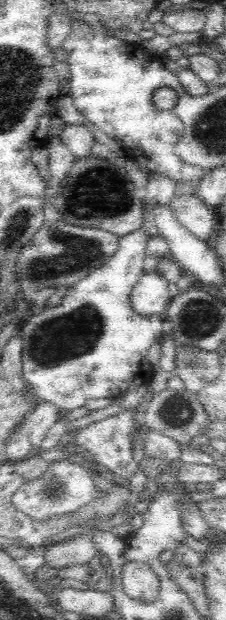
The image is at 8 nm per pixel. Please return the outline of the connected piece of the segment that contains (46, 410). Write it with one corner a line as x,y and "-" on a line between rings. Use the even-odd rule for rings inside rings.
39,401
37,407
24,420
24,424
20,428
28,435
34,450
37,450
42,444
50,427
58,422
59,411
54,404

